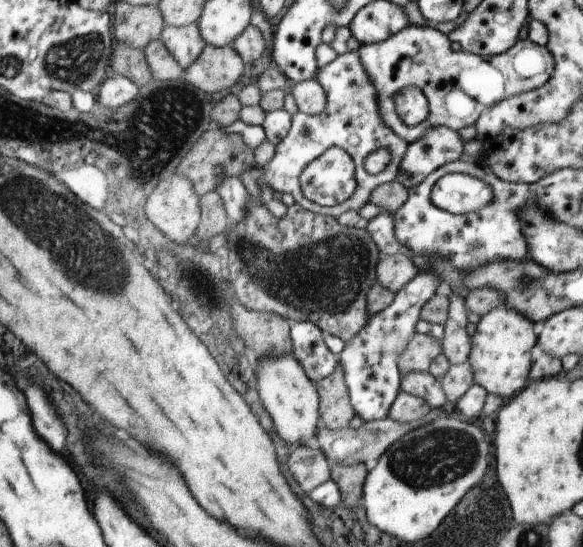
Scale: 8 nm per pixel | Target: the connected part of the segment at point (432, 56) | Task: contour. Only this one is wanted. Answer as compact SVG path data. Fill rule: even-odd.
M409 23L400 32L390 35L387 39L374 44L360 45L357 49L359 62L377 91L377 111L385 126L403 139L406 143L422 138L423 133L435 126L461 129L467 125L474 125L481 113L506 97L530 92L541 87L552 76L554 61L552 54L545 46L532 41L517 40L507 51L496 56L480 56L471 52L452 51L450 41L443 32L435 30L429 24ZM407 86L418 87L427 102L427 117L413 127L406 126L395 111L394 95Z

